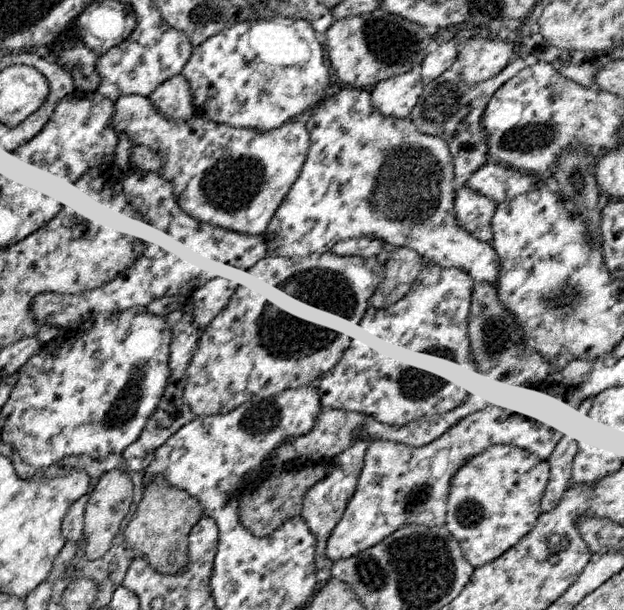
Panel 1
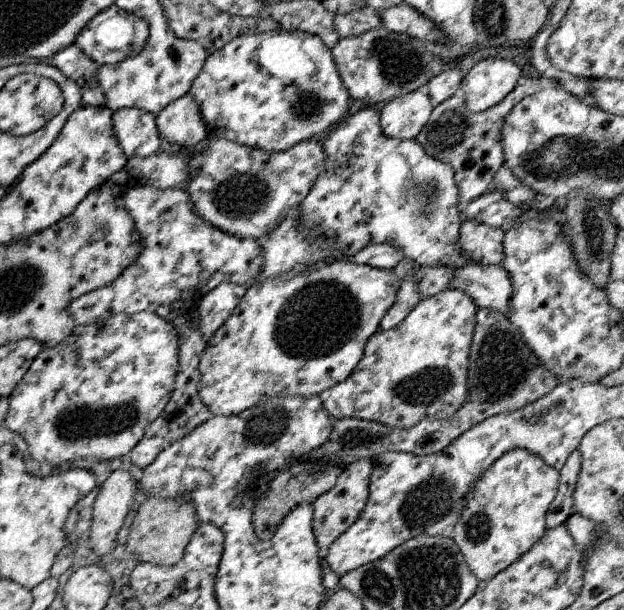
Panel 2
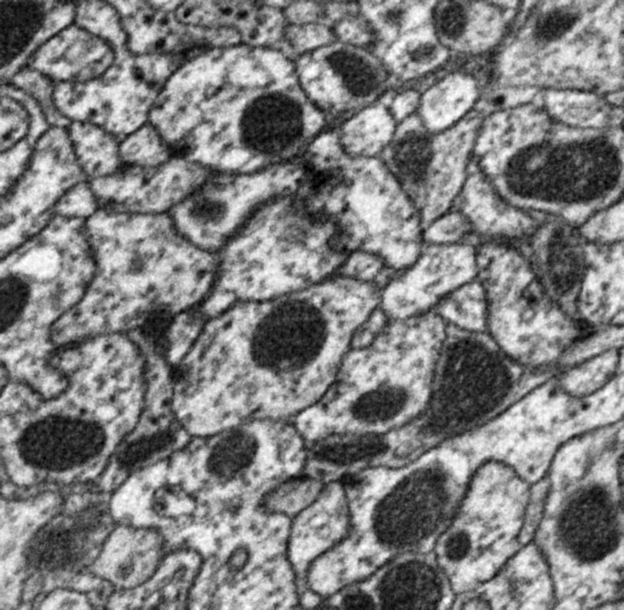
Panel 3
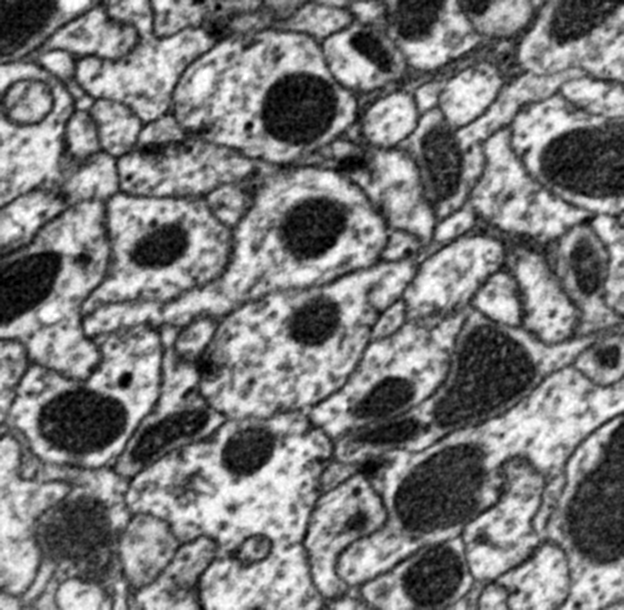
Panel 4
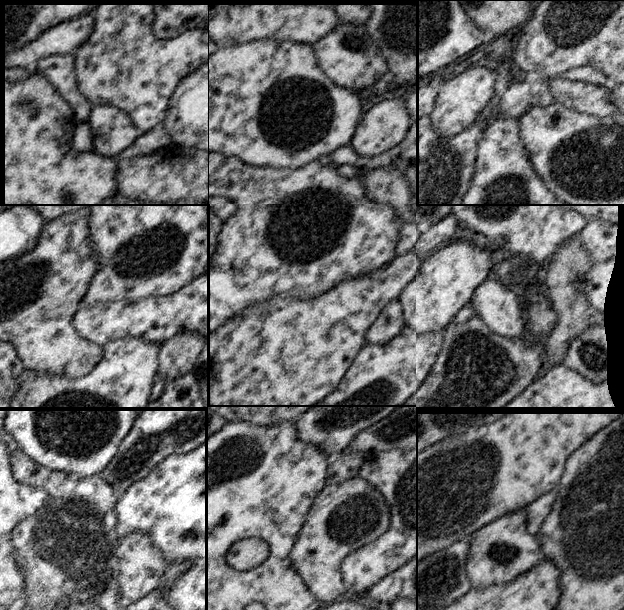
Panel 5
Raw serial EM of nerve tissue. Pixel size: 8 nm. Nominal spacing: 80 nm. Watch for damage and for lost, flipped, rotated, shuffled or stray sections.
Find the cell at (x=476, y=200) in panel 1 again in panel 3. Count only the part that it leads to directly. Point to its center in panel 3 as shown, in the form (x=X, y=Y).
(x=444, y=267)

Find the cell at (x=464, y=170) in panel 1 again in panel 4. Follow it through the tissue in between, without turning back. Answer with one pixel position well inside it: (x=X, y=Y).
(x=452, y=160)

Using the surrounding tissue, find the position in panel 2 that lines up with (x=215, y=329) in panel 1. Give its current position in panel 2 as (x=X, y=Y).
(x=228, y=328)

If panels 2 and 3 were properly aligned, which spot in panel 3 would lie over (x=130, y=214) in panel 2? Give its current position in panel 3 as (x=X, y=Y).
(x=101, y=234)

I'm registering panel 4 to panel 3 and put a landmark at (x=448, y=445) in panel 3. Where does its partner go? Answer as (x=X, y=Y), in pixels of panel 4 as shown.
(x=473, y=432)

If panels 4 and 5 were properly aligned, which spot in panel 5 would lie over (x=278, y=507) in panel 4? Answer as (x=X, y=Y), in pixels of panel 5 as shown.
(x=277, y=507)

